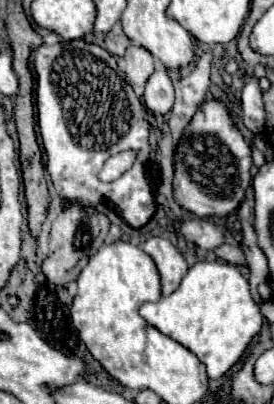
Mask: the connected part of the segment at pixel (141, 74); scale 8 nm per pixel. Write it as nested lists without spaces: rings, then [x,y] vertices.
[[[131,45],[123,59],[125,59],[125,75],[127,75],[129,83],[131,83],[131,87],[141,89],[155,71],[153,55],[143,47]]]

